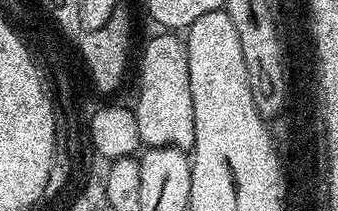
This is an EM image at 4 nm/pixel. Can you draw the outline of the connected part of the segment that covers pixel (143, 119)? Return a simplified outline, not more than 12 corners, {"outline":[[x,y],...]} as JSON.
{"outline":[[151,38],[141,57],[140,142],[190,150],[196,123],[186,42]]}

